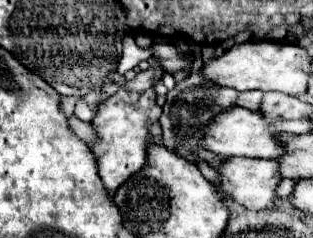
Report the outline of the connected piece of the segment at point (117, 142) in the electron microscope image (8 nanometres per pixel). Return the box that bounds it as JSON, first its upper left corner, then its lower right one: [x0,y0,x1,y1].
[89,89,161,193]

